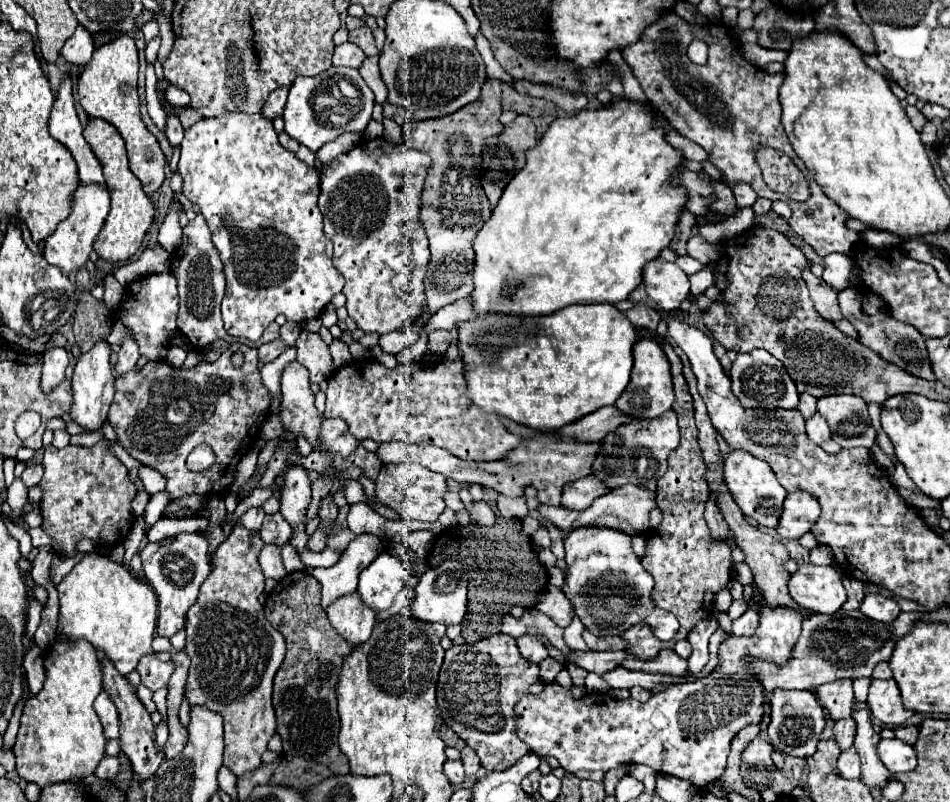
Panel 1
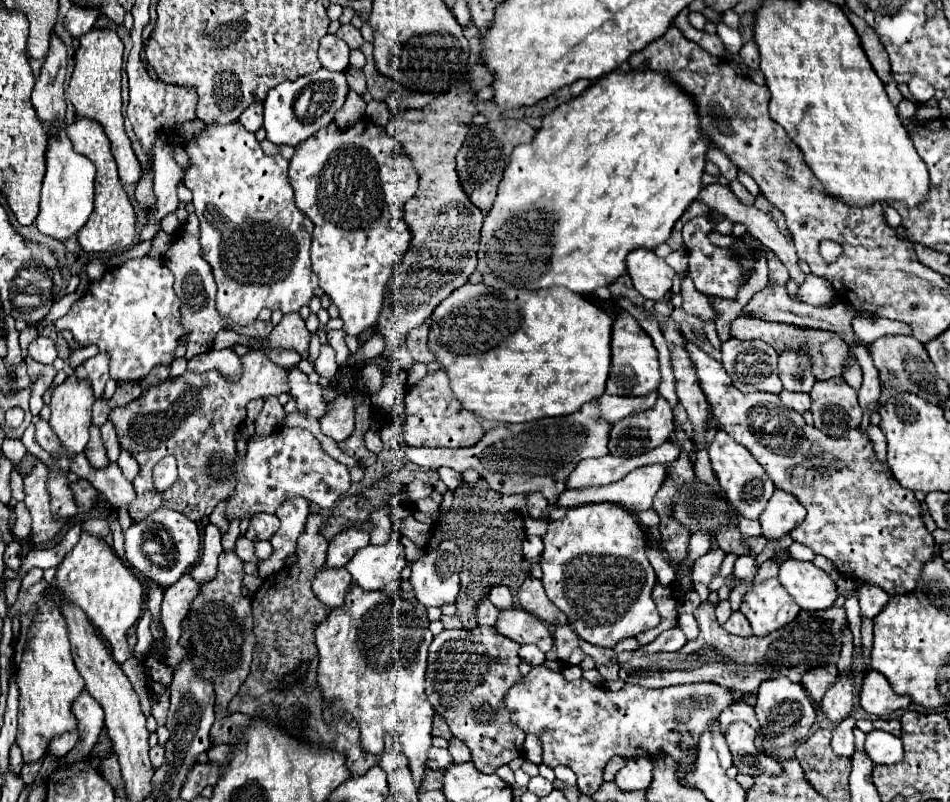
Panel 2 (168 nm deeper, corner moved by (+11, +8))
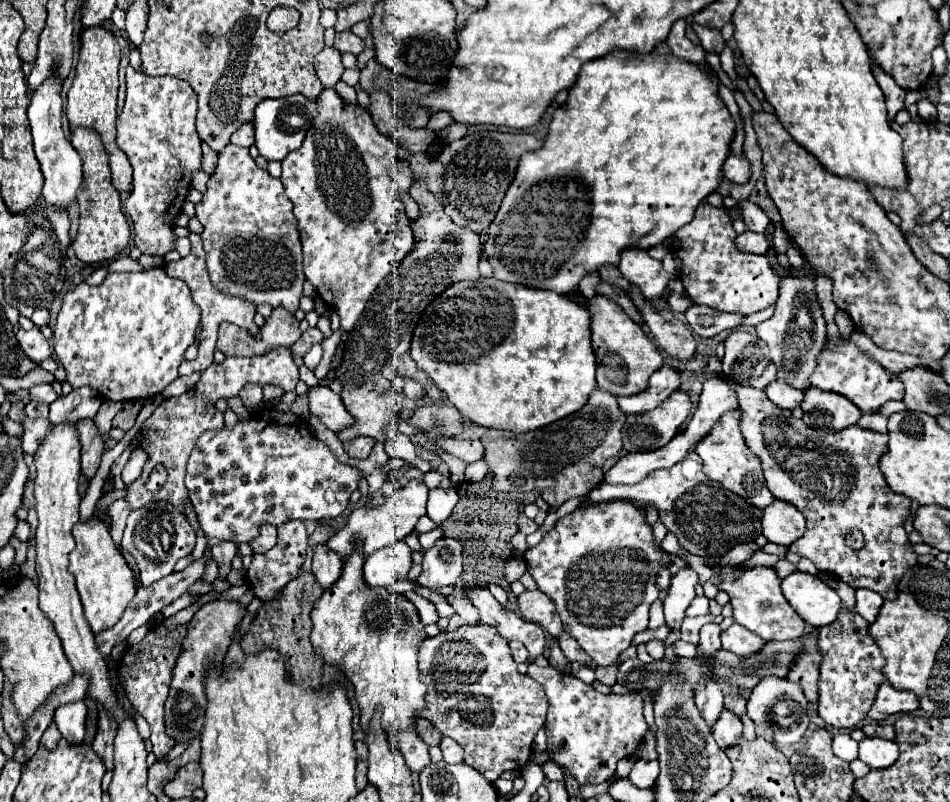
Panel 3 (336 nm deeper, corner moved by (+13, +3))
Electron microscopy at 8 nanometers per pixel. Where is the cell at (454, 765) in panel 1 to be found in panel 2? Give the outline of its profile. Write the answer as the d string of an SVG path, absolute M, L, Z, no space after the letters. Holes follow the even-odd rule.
M431 748L429 750L429 760L427 760L427 768L431 770L445 770L449 768L449 764L453 764L451 754L445 748Z

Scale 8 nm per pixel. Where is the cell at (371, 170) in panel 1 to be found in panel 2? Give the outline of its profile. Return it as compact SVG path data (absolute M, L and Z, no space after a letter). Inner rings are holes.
M361 120L347 130L329 124L295 148L289 182L295 190L295 204L301 206L315 224L311 262L319 276L319 286L339 308L339 316L345 322L343 330L357 336L377 324L389 280L411 244L411 230L403 220L403 204L417 192L419 176L413 168L413 160L383 126L375 126L371 120Z

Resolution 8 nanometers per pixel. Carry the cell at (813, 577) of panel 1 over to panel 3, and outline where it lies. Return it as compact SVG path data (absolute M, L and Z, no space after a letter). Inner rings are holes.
M795 571L791 573L789 577L783 579L781 583L781 589L783 589L783 595L785 599L789 601L789 605L803 617L805 623L809 623L811 627L823 627L827 623L831 623L835 619L835 615L839 613L839 607L841 607L841 599L839 595L823 581L817 579L817 575L809 575L809 573L801 573L801 571Z

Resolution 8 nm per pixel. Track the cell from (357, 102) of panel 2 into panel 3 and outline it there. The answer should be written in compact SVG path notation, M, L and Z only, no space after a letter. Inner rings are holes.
M339 81L339 83L335 85L335 91L337 91L345 101L349 101L349 103L355 103L355 101L357 101L357 97L355 97L355 89L353 89L351 85L347 85L345 81Z

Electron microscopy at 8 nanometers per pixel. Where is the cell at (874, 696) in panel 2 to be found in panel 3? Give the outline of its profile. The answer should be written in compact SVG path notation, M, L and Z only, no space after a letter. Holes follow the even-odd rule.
M887 681L879 687L875 703L869 711L869 717L881 721L893 713L911 713L919 707L917 695L911 691L897 691Z

